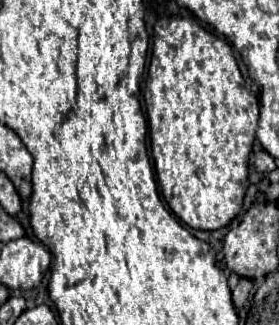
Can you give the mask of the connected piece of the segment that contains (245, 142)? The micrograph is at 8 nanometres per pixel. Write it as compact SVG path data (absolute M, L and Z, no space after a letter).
M192 17L158 19L144 91L157 182L170 209L192 229L214 231L242 209L259 101L246 87L228 41Z

